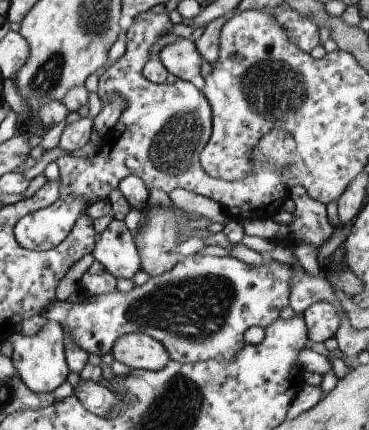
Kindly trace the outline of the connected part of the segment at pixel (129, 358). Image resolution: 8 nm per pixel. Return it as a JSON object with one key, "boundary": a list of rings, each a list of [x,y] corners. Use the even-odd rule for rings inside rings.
{"boundary":[[[140,331],[120,336],[110,355],[126,368],[145,371],[158,371],[170,362],[168,350],[158,340]]]}

